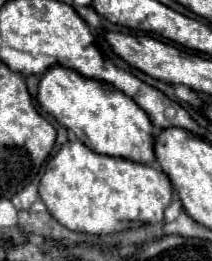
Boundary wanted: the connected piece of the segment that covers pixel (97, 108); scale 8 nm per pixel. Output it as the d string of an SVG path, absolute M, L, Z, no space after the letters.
M54 64L42 74L36 100L44 112L52 114L64 128L70 128L78 140L86 140L90 150L108 156L126 156L128 160L144 164L154 162L154 152L150 152L150 144L154 144L154 126L150 118L130 96L116 90L112 84L84 78L76 70Z

